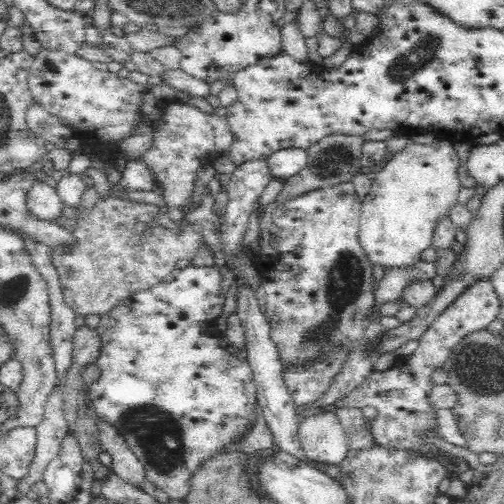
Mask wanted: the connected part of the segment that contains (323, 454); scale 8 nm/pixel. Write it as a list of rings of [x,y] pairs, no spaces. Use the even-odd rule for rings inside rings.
[[[334,412],[304,417],[297,435],[306,460],[316,465],[339,465],[350,452],[346,431]]]

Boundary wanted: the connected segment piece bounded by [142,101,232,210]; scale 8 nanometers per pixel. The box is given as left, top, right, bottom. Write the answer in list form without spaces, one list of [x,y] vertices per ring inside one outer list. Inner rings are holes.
[[[167,101],[162,104],[162,123],[156,127],[154,140],[142,159],[163,187],[163,198],[169,207],[182,208],[192,202],[196,170],[214,163],[228,153],[232,131],[225,116],[202,112],[192,104]]]

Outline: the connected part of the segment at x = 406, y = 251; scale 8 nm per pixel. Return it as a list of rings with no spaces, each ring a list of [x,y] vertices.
[[[439,140],[432,144],[419,144],[413,141],[400,152],[389,154],[388,162],[376,172],[370,192],[361,202],[359,216],[359,244],[366,252],[372,265],[386,269],[408,267],[421,260],[421,253],[432,247],[434,224],[440,216],[448,215],[448,208],[457,202],[461,183],[457,170],[460,166],[456,150],[449,140]]]

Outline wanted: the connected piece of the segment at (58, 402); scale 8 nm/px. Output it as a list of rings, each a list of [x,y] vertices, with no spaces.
[[[59,388],[52,390],[44,405],[43,419],[35,426],[37,445],[35,459],[28,474],[17,484],[16,490],[24,495],[34,482],[42,481],[44,469],[58,456],[61,442],[69,432],[64,411],[62,411],[62,392]]]

